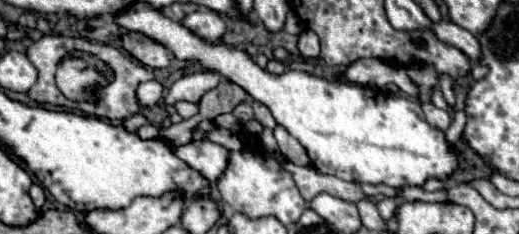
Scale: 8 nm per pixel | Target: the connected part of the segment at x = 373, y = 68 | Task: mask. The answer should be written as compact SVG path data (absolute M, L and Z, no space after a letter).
M361 59L349 65L345 79L351 83L359 83L371 89L383 89L389 83L395 83L405 95L419 97L419 87L411 81L403 67L385 63L381 59Z

